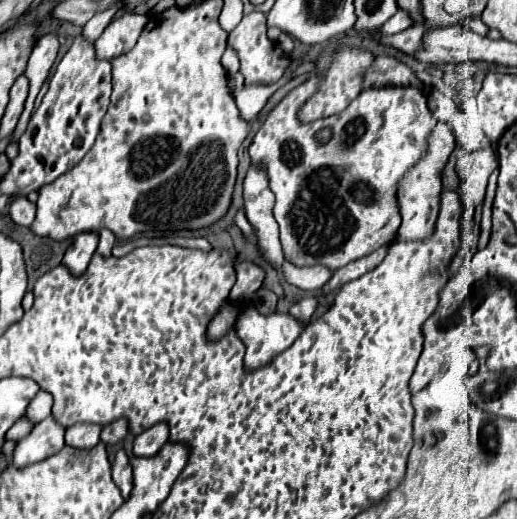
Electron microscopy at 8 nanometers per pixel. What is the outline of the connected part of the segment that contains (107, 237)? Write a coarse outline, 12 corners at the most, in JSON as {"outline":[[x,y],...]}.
{"outline":[[111,230],[99,232],[97,254],[111,256],[115,236]]}

